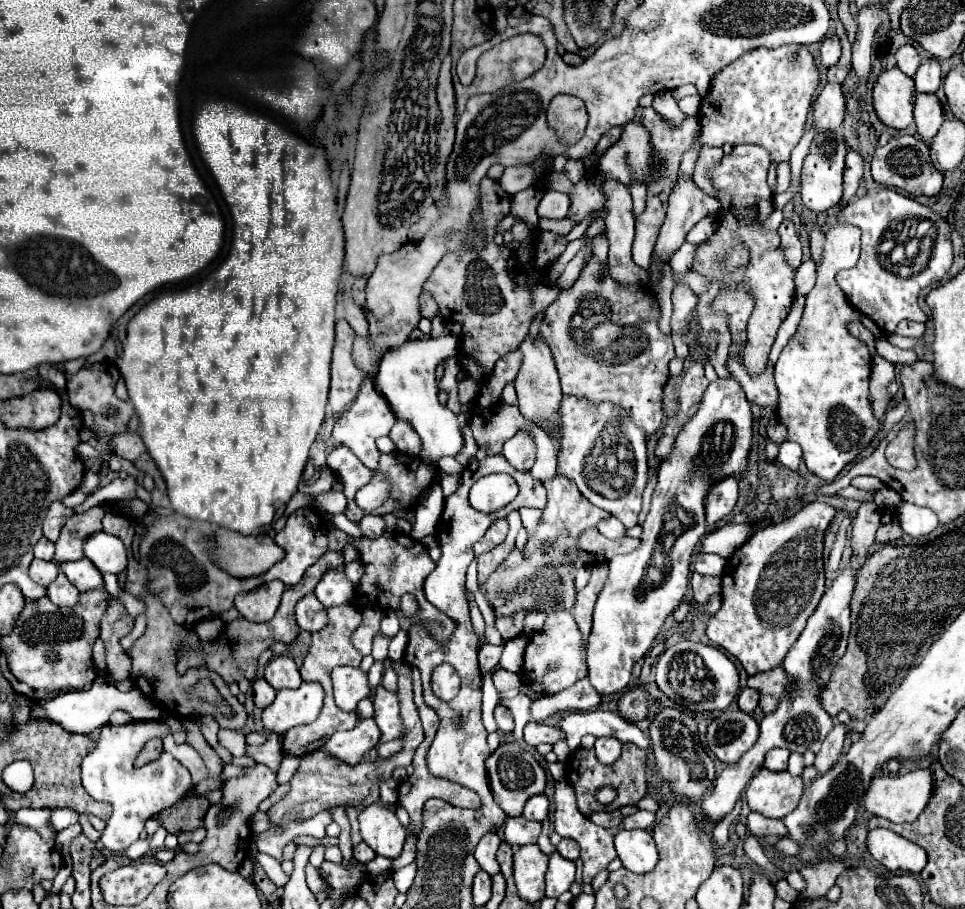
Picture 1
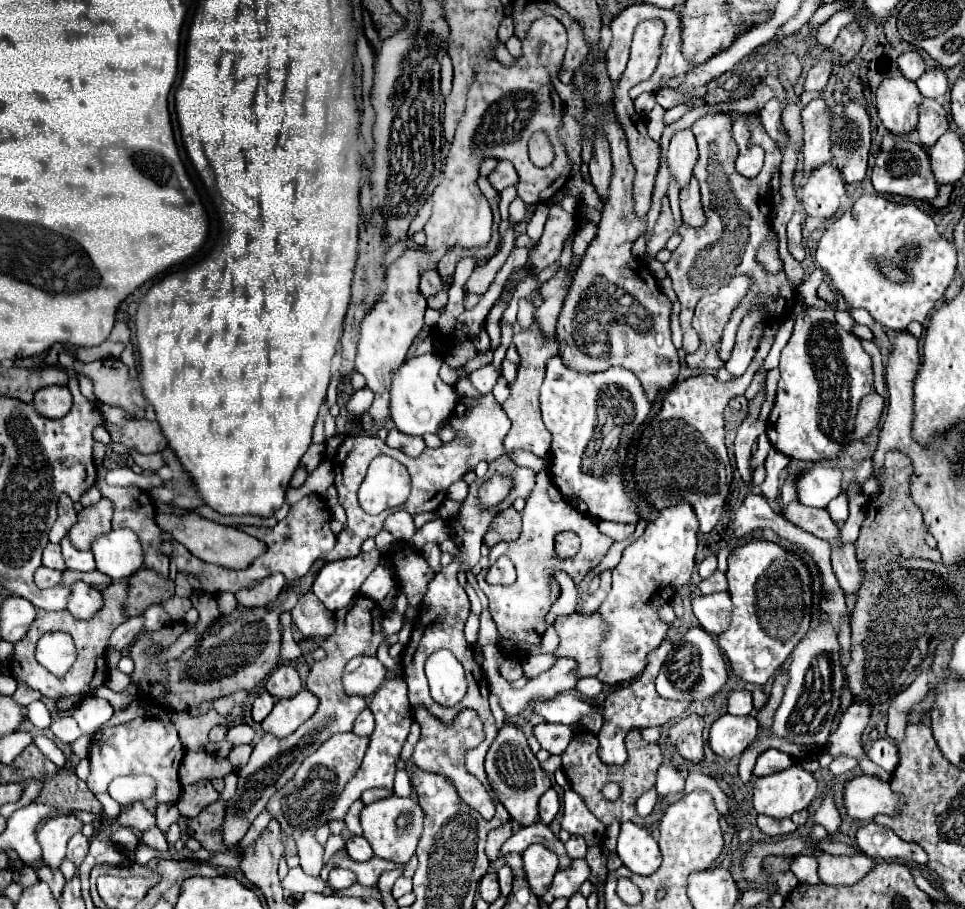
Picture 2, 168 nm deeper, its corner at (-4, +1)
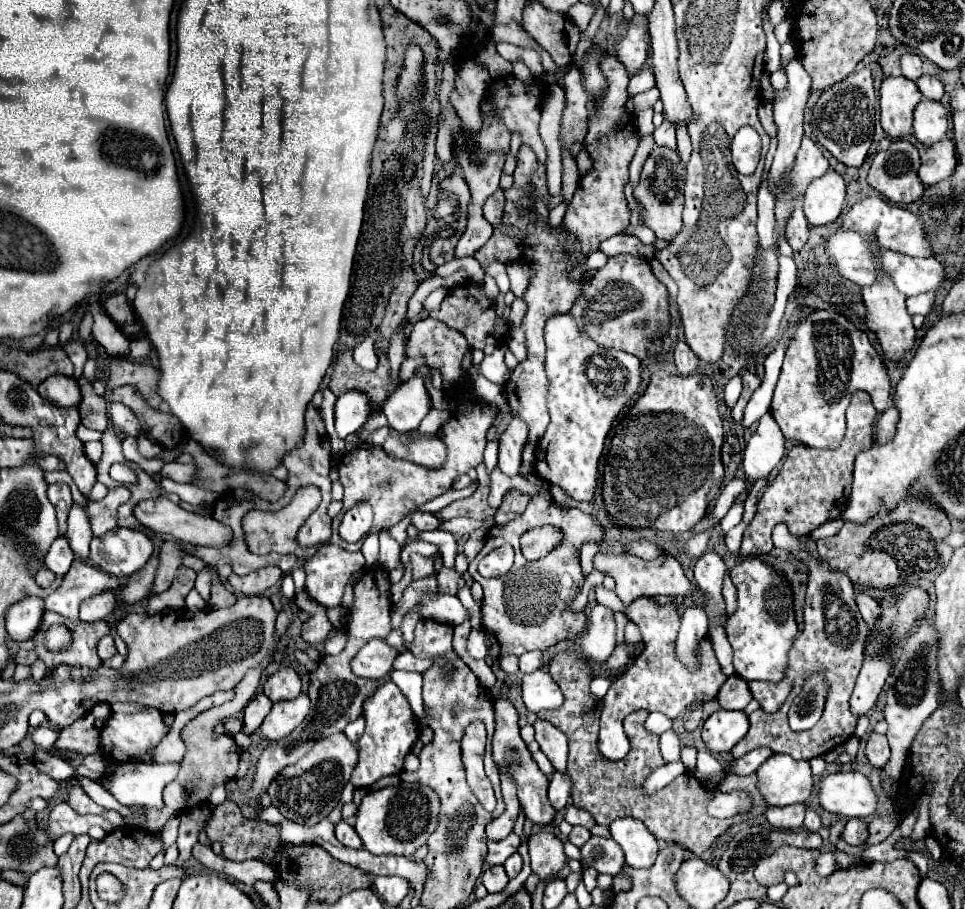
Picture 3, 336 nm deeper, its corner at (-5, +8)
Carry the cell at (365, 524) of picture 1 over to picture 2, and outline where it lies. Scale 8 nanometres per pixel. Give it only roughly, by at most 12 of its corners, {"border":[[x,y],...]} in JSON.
{"border":[[398,510],[384,520],[396,540],[406,542],[414,536],[412,514]]}

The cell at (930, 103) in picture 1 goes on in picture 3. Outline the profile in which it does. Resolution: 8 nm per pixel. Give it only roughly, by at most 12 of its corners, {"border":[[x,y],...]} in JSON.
{"border":[[921,99],[913,113],[913,135],[929,147],[947,133],[947,109]]}

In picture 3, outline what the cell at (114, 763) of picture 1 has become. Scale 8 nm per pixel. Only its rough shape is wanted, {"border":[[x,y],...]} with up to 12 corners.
{"border":[[161,711],[113,713],[101,731],[105,757],[149,761],[169,733]]}

